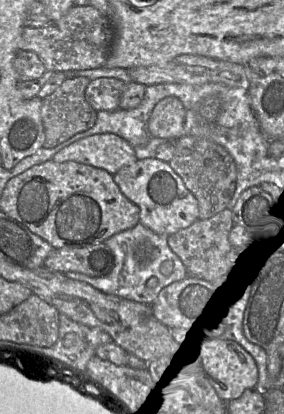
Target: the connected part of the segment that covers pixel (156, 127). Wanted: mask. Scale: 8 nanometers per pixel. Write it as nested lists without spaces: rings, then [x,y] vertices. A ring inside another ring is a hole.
[[[168,96],[160,100],[148,120],[153,137],[175,141],[185,135],[186,109],[180,99]]]

